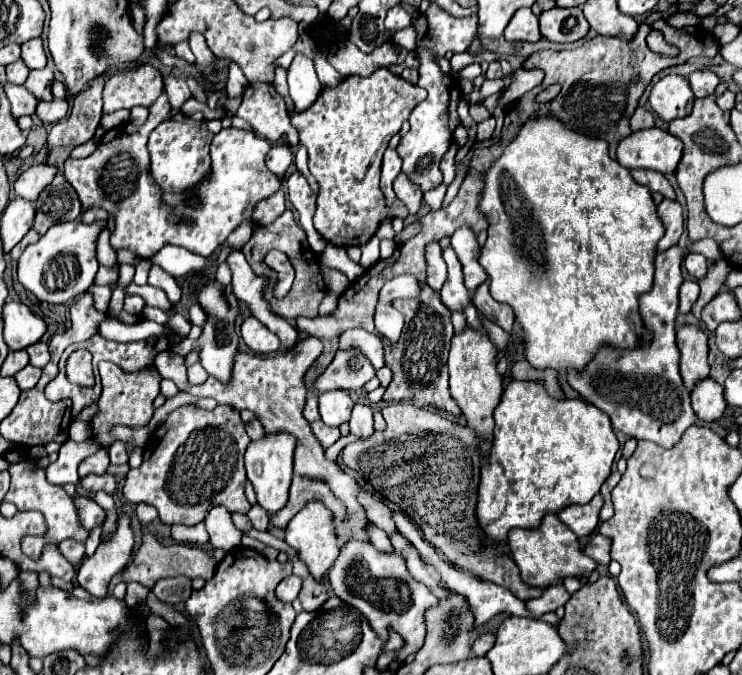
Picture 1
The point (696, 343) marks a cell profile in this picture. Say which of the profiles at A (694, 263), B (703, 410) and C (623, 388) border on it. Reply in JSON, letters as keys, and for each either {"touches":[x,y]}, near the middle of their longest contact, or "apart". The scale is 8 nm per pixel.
{"A":"apart","B":{"touches":[698,382]},"C":{"touches":[678,363]}}

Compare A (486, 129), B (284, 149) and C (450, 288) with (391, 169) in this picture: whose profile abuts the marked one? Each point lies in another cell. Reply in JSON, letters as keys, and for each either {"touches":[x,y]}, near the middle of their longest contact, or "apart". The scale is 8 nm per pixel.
{"A":"apart","B":"apart","C":"apart"}

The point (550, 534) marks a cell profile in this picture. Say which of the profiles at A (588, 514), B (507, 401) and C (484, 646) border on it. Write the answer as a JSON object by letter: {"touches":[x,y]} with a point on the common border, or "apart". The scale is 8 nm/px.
{"A":{"touches":[567,526]},"B":{"touches":[528,528]},"C":"apart"}

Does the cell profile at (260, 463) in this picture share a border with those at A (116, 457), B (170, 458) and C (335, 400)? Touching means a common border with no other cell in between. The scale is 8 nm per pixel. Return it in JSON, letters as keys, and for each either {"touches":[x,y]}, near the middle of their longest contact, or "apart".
{"A":"apart","B":{"touches":[244,460]},"C":"apart"}

